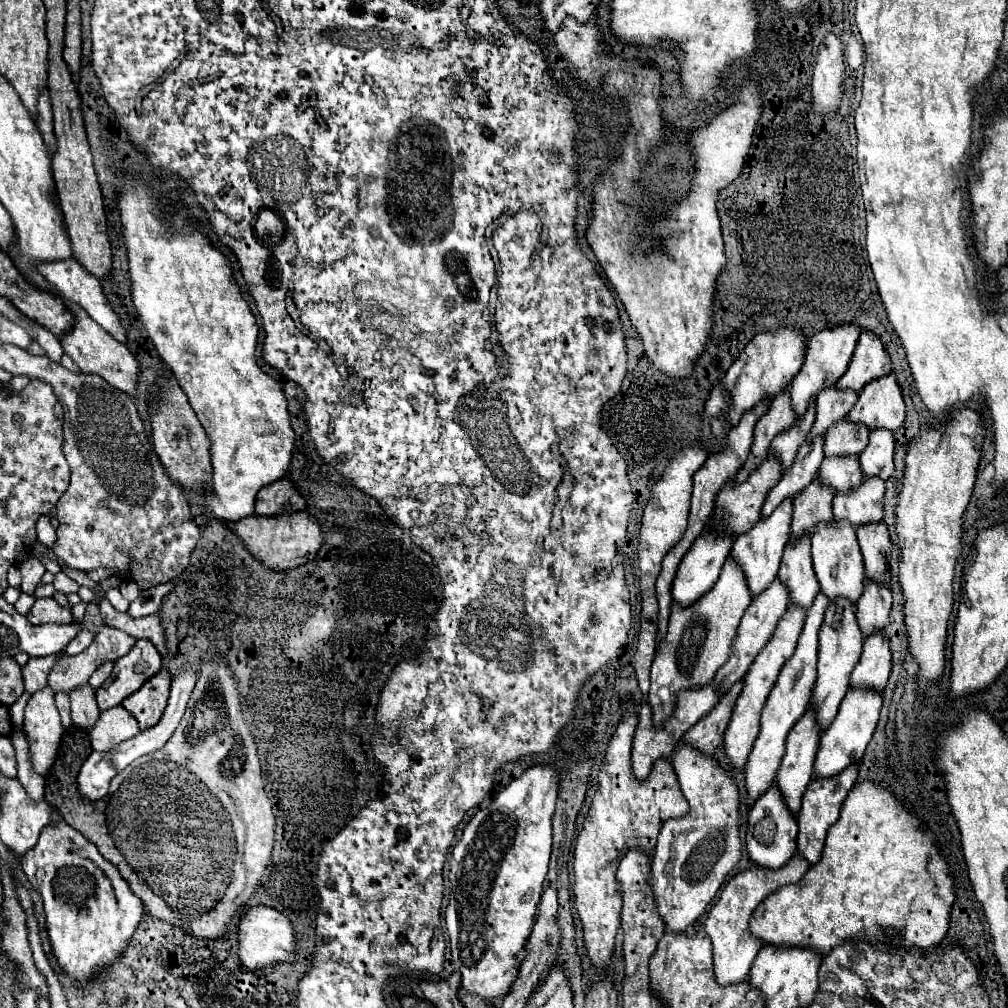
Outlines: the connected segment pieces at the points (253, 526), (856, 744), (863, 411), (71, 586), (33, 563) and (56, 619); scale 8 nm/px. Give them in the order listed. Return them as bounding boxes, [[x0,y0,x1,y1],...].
[[223,510,325,570],[813,692,881,778],[847,374,905,430],[53,572,79,594],[19,558,45,594],[27,598,73,624]]

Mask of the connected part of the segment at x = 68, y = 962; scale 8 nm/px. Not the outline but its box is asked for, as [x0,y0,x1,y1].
[21,822,143,992]

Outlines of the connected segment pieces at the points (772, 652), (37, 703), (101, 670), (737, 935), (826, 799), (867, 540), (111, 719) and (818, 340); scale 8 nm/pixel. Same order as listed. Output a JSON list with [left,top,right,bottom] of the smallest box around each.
[[723,608,805,770],[25,688,63,776],[89,662,113,690],[705,856,809,986],[797,768,857,866],[857,524,891,588],[90,706,139,752],[789,328,859,418]]

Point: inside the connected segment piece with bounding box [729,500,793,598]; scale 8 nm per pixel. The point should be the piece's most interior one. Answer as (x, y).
(758, 553)

